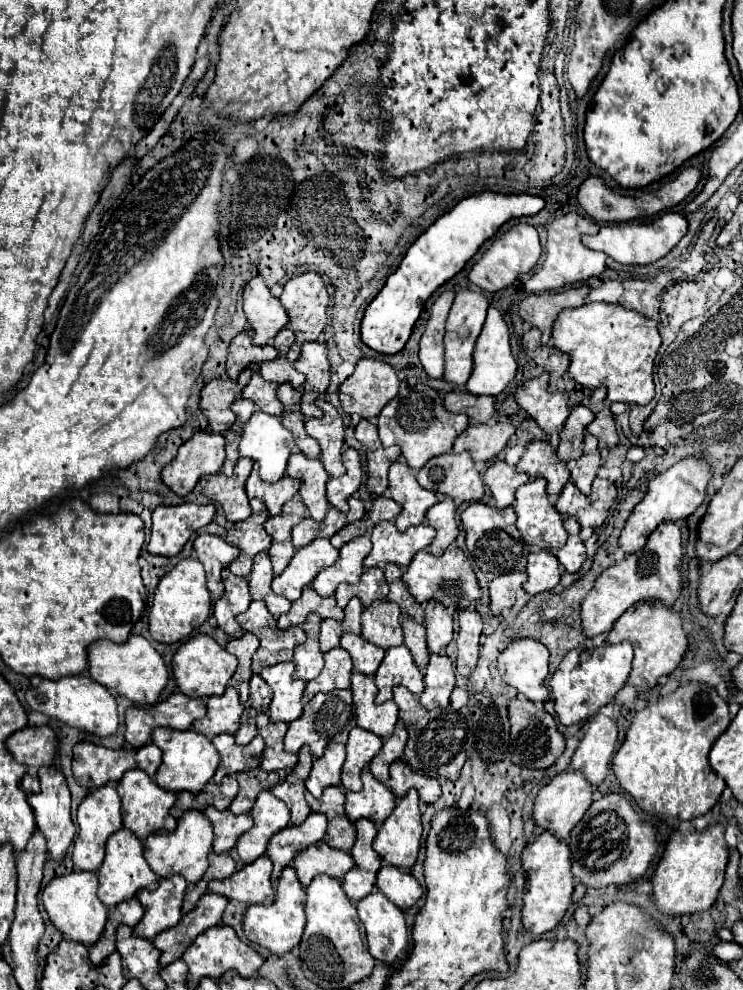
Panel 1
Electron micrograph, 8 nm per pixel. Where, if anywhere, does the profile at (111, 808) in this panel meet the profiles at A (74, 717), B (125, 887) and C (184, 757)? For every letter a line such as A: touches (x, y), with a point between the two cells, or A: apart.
A: apart
B: touches (104, 848)
C: apart

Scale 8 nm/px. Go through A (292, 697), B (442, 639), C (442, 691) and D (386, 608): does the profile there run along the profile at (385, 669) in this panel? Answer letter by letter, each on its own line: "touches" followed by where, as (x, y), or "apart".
A: apart
B: apart
C: touches (423, 684)
D: touches (394, 646)

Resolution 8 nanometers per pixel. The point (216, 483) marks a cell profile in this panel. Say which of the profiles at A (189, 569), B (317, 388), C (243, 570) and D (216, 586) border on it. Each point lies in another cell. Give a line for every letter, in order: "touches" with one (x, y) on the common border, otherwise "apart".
A: apart
B: apart
C: touches (250, 513)
D: apart

